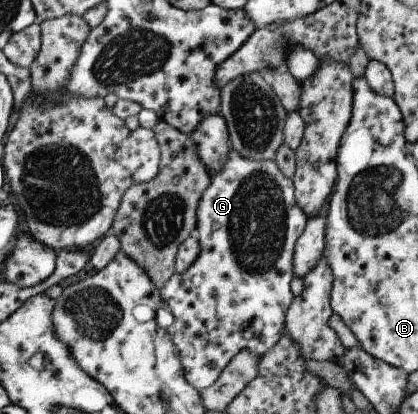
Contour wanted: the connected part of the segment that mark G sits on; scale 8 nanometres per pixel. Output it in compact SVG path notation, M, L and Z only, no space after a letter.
M230 148L220 168L216 173L209 176L208 187L203 191L202 197L198 202L194 234L198 240L200 251L196 261L185 272L181 274L173 273L159 289L159 298L170 307L170 313L174 317L168 336L174 349L177 351L183 378L185 382L188 382L189 386L192 386L198 392L211 386L223 372L223 369L231 362L231 359L241 351L247 351L249 354L259 358L271 347L274 347L274 344L279 340L282 332L284 332L283 326L287 309L293 300L289 290L289 282L294 276L292 273L293 247L298 236L304 231L307 218L294 201L292 180L280 172L273 160L248 159L238 155Z

